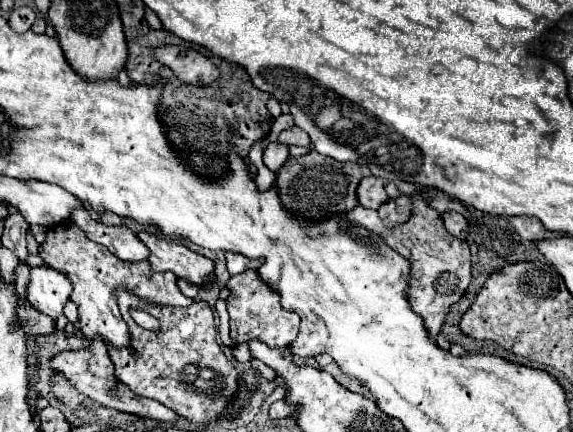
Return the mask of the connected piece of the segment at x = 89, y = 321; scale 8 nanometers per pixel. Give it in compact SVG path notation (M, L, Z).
M65 221L65 223L59 223L47 229L47 239L39 247L39 255L47 265L65 273L71 279L73 293L69 299L77 303L79 327L87 339L101 335L113 347L129 345L129 331L127 331L125 321L121 319L117 299L113 297L113 291L117 287L125 287L137 293L139 297L147 297L151 303L165 303L165 305L191 305L193 303L193 299L185 297L179 291L177 277L173 273L149 271L149 263L145 261L131 263L131 261L117 259L107 247L101 247L99 243L87 239L85 233L71 221Z

